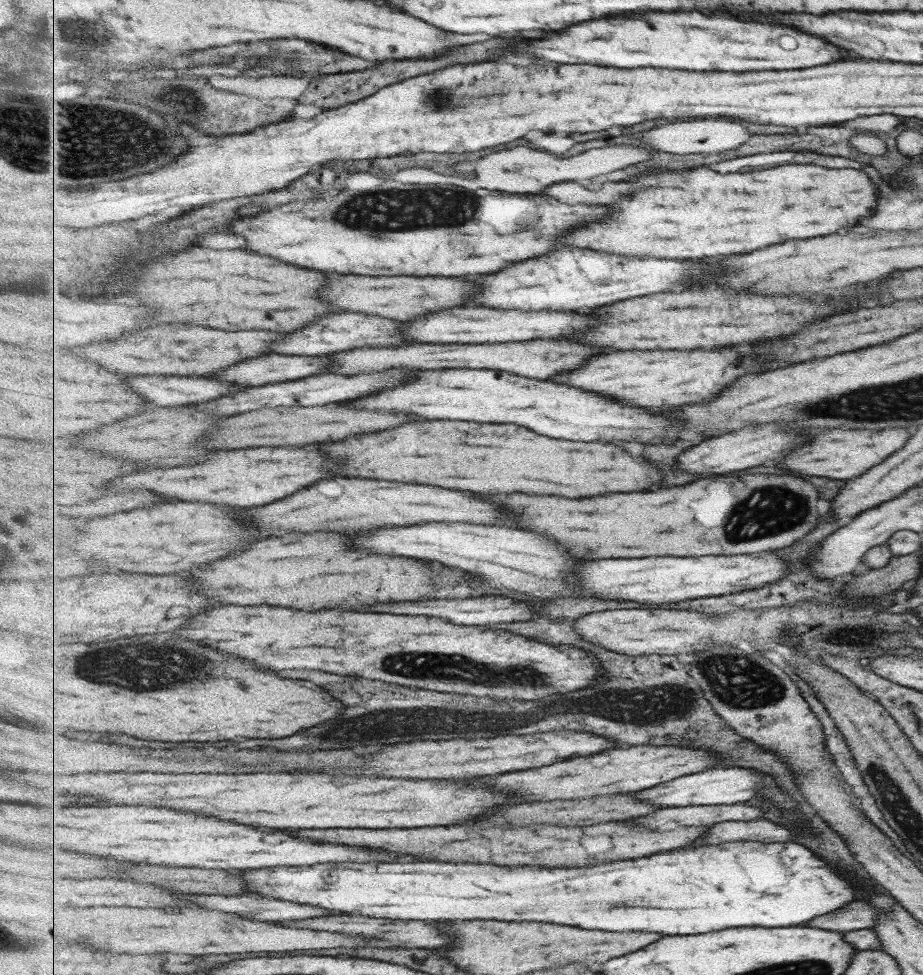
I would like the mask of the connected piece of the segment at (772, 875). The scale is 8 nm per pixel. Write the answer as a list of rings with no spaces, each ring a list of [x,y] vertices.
[[[729,842],[721,846],[699,846],[699,848],[679,848],[669,854],[655,854],[651,858],[639,860],[619,860],[611,864],[599,864],[589,868],[547,868],[539,866],[495,866],[495,864],[439,864],[439,862],[411,862],[411,864],[317,864],[307,868],[263,868],[263,870],[244,871],[243,878],[250,890],[279,900],[313,904],[329,910],[341,910],[347,914],[361,914],[371,918],[393,918],[393,920],[507,920],[507,922],[555,922],[569,924],[587,930],[609,930],[609,932],[661,932],[669,936],[679,934],[703,934],[711,930],[727,930],[741,926],[763,926],[763,928],[781,928],[781,926],[799,926],[809,922],[815,916],[837,910],[841,904],[847,904],[855,898],[855,886],[849,880],[841,880],[839,868],[819,860],[811,854],[809,848],[787,842],[787,844],[761,844],[761,842]]]

